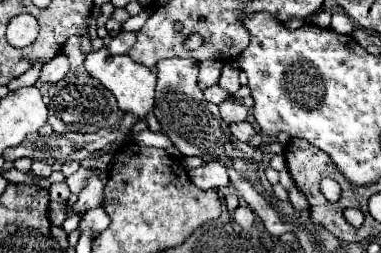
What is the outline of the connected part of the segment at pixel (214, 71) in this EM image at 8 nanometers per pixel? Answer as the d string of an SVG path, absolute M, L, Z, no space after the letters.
M214 59L202 61L200 73L198 73L198 87L206 89L206 87L212 87L214 83L218 83L220 69L222 69L222 61L214 61Z

